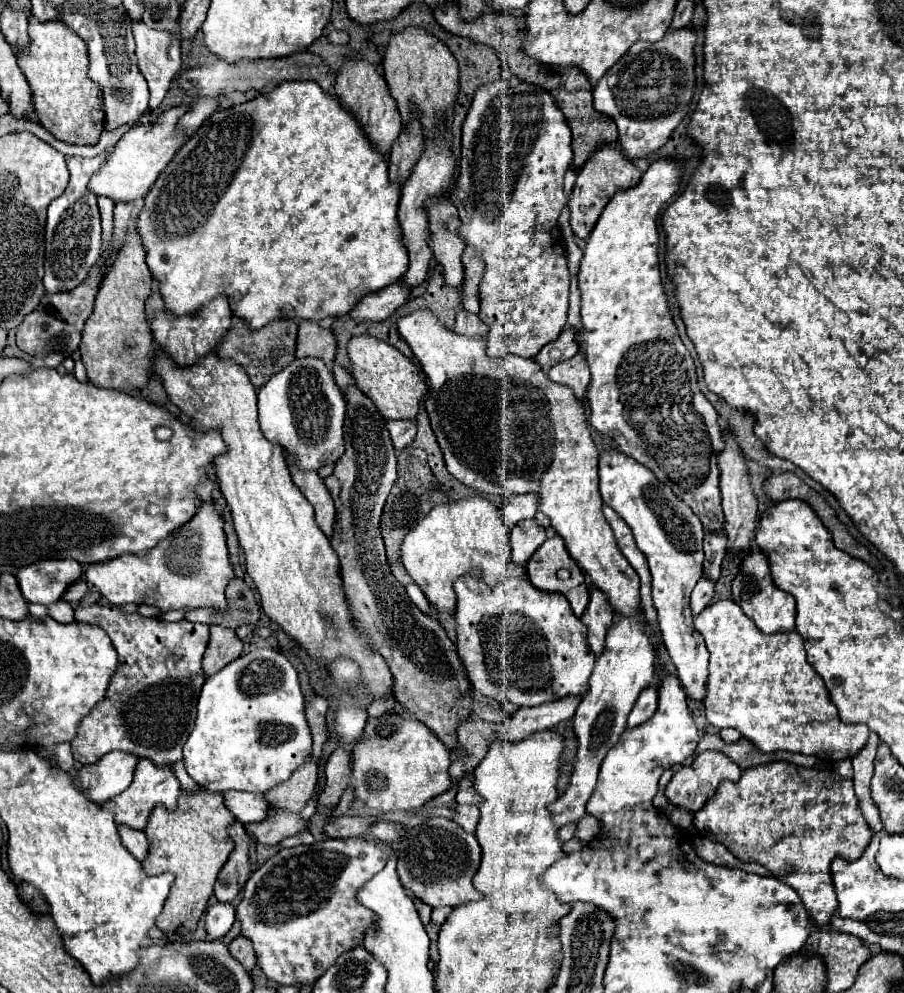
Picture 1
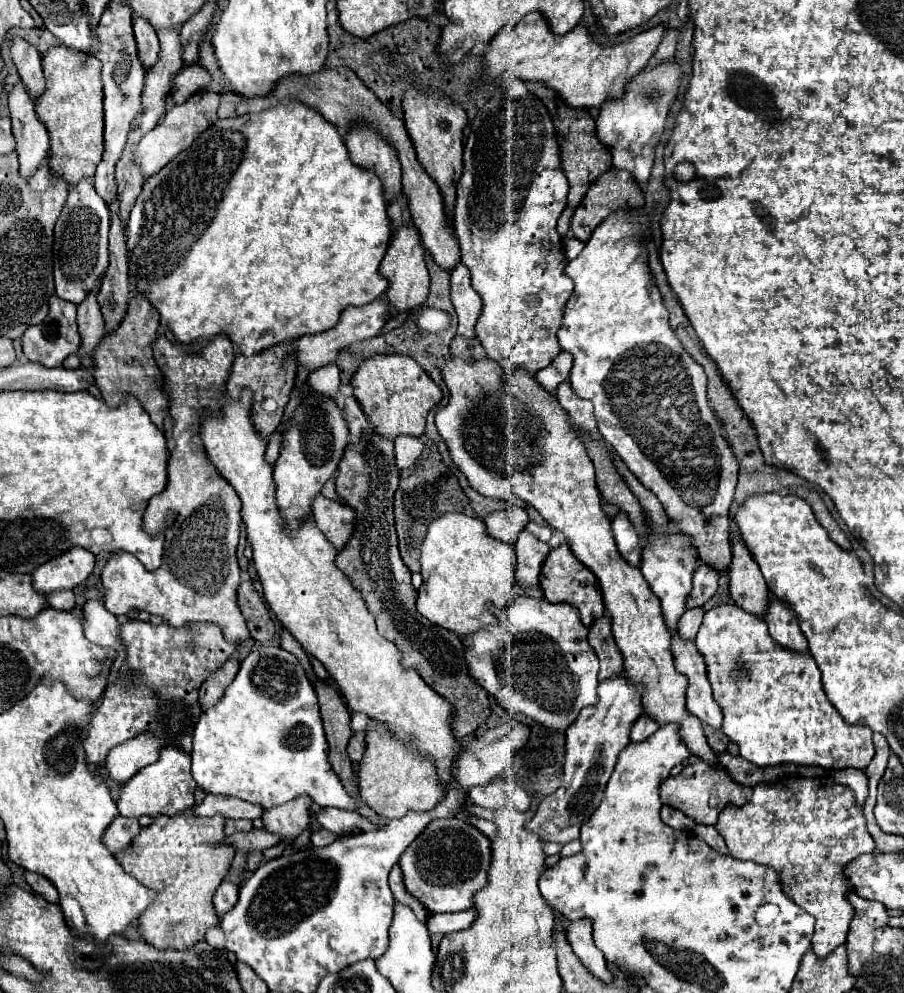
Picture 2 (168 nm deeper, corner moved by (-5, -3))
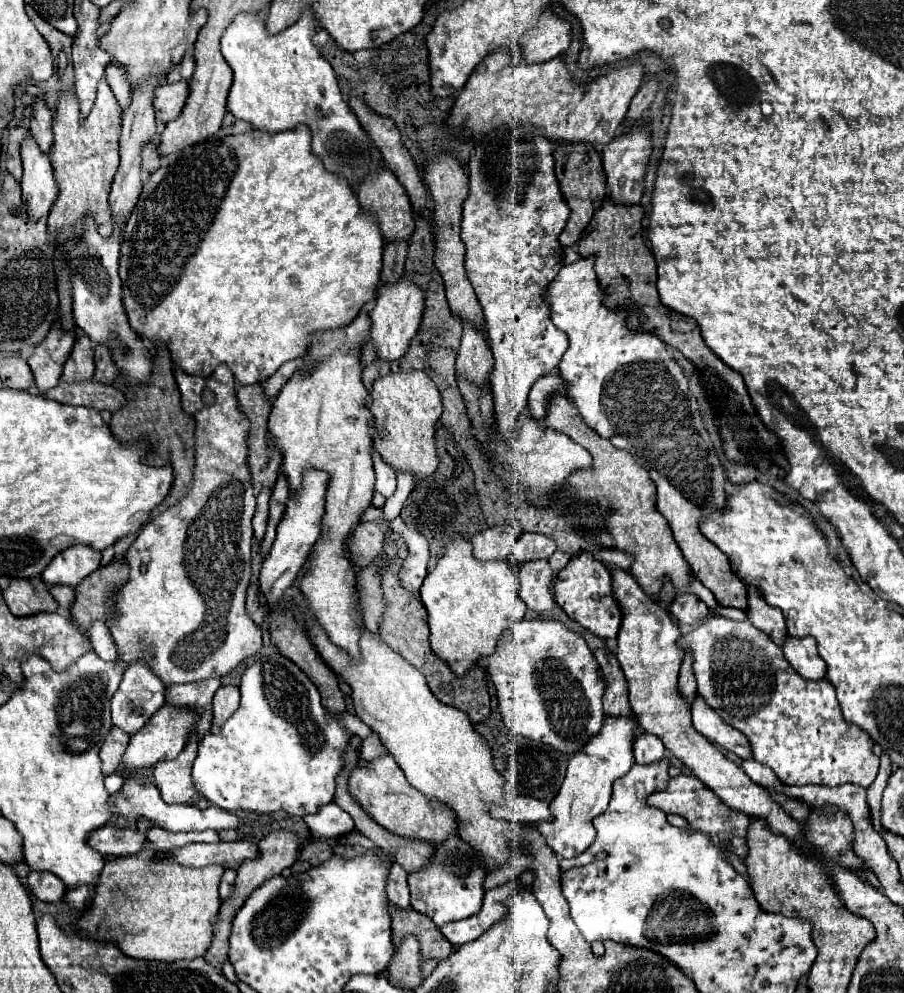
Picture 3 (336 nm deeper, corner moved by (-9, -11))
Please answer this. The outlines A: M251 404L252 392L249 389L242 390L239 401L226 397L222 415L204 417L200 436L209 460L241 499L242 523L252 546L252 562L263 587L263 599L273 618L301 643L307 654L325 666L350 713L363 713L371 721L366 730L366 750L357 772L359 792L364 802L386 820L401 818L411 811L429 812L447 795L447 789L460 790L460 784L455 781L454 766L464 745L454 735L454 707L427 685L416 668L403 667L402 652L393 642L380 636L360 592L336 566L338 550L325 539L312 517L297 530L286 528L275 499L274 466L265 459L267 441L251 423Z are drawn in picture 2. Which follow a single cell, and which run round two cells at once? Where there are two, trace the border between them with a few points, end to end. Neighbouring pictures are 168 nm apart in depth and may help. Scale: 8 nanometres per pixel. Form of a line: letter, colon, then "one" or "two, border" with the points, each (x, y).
A: two, border (371, 722), (380, 723), (409, 748), (428, 758), (434, 765), (437, 781), (446, 790)

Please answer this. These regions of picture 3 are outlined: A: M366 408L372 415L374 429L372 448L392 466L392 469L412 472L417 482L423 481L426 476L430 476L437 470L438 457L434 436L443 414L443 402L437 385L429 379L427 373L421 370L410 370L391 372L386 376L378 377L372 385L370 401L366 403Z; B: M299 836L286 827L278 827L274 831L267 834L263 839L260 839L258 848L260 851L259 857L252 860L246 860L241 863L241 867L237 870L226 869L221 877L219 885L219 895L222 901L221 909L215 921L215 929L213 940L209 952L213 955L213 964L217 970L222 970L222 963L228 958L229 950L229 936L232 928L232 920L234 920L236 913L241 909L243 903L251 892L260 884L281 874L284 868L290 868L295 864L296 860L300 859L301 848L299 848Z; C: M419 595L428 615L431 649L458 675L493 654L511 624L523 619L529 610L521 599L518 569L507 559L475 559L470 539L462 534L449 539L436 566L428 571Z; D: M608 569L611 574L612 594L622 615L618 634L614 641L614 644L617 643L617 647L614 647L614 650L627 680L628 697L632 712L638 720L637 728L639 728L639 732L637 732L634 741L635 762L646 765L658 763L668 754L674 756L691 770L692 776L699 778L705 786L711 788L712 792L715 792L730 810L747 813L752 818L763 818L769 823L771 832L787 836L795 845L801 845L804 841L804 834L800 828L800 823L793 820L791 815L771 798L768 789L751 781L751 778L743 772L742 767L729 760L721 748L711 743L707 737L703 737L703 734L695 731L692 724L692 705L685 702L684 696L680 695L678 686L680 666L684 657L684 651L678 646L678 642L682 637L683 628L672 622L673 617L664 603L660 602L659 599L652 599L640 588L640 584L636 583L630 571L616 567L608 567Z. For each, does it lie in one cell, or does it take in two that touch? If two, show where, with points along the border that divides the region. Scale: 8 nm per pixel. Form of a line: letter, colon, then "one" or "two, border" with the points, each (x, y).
A: one
B: two, border (236, 870), (232, 891), (229, 897), (222, 901)
C: one
D: two, border (639, 730), (641, 729), (656, 735), (662, 742), (667, 754)

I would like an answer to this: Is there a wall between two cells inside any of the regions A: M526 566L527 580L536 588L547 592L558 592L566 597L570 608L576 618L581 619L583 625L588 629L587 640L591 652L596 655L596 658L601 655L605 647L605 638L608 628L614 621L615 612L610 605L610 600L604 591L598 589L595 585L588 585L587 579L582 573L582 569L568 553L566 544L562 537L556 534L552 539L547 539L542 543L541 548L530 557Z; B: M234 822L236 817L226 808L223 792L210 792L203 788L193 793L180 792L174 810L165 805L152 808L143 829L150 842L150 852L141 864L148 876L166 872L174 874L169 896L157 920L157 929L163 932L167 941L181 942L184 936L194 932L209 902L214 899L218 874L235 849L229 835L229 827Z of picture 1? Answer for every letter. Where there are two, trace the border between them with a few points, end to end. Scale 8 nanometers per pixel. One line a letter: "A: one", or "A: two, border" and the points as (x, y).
A: two, border (588, 585), (588, 600), (579, 618)
B: one

